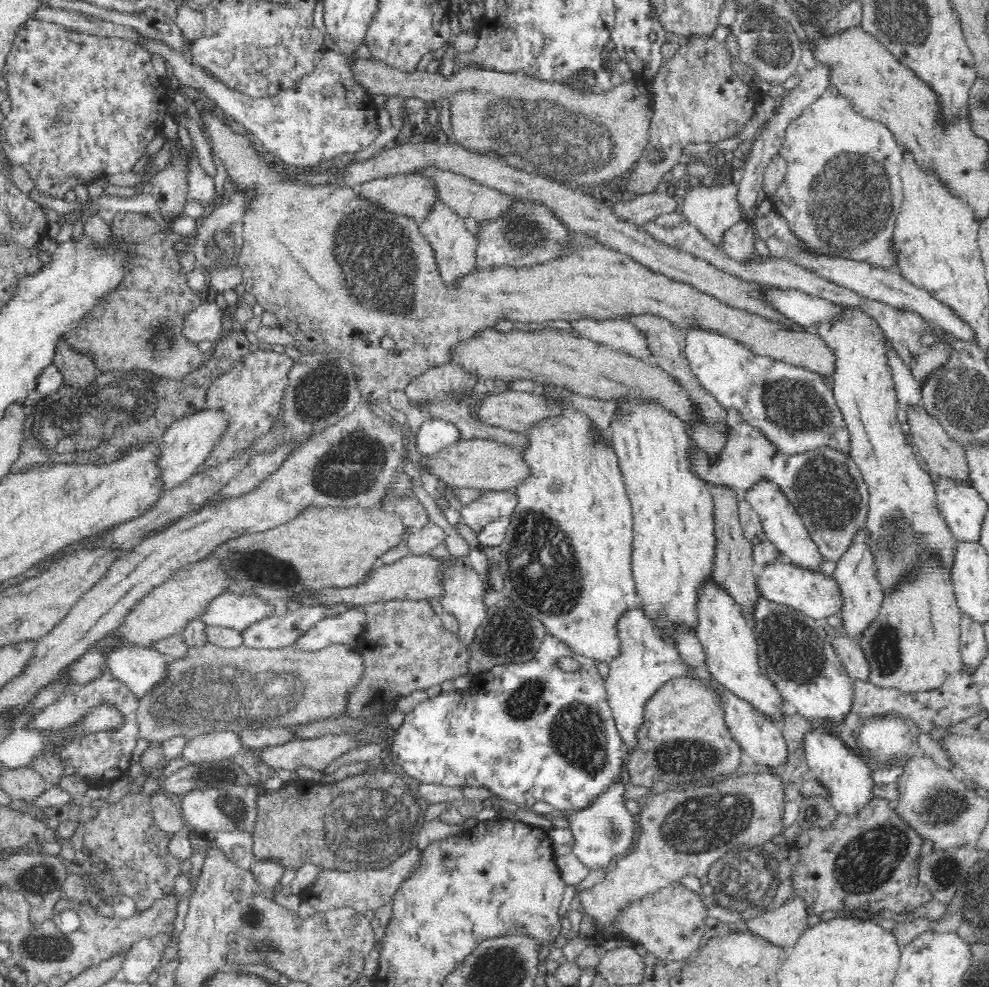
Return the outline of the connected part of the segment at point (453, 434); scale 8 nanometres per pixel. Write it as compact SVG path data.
M428 417L419 428L416 438L416 448L422 453L432 453L434 449L454 444L462 438L458 425L450 420Z

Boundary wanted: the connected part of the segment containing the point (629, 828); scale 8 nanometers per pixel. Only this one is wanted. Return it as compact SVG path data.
M614 784L608 792L602 794L592 806L566 814L574 834L573 852L589 867L606 867L616 856L630 850L635 834L635 817L625 808L624 787Z

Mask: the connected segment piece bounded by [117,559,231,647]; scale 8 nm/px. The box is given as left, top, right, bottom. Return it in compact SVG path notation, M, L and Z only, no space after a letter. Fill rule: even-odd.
M200 559L186 565L178 569L168 582L154 588L146 598L140 600L117 634L121 634L126 642L137 642L145 647L150 647L150 642L156 642L168 635L178 636L188 620L198 619L206 601L218 594L227 594L224 588L228 584L231 583L225 578L224 570L220 572L220 566L215 560Z

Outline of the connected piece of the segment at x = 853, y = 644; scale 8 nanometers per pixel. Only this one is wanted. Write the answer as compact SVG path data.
M848 634L833 637L829 638L829 642L850 678L868 679L870 668L858 638Z

